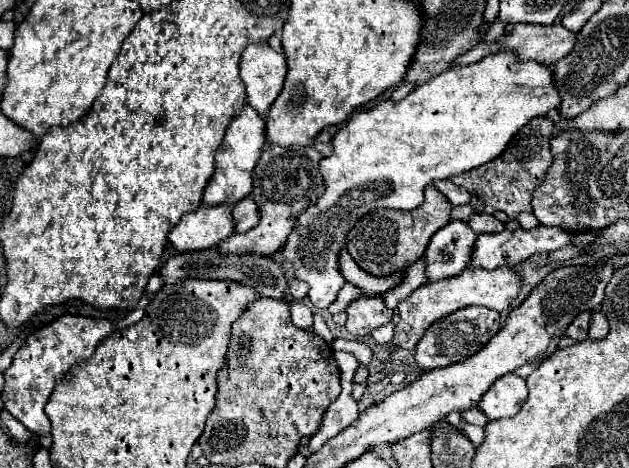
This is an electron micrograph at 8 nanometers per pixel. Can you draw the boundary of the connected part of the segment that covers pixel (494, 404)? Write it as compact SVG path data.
M506 374L490 386L490 390L482 396L478 408L488 416L488 420L514 416L520 412L526 394L526 382L516 374Z

